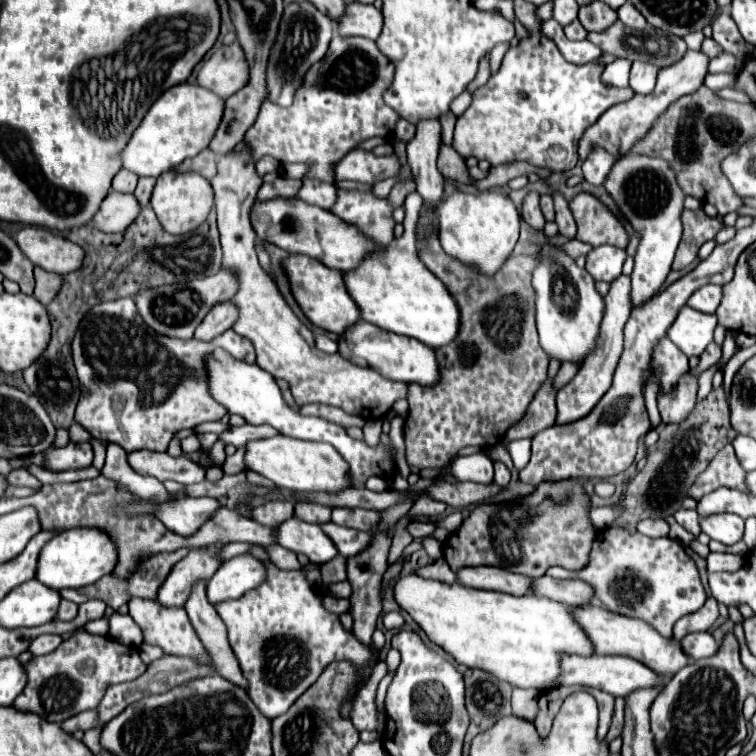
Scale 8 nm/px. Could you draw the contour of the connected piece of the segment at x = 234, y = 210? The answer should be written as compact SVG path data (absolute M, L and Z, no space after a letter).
M240 142L230 154L218 158L218 172L210 180L216 192L216 212L218 212L218 230L224 250L224 266L236 270L238 274L238 292L232 302L240 310L238 322L232 326L238 334L248 338L256 348L256 364L270 372L274 378L284 378L290 386L292 398L298 406L304 404L328 404L338 406L348 414L362 416L364 420L378 420L388 414L392 404L406 396L404 382L392 382L380 376L372 368L360 368L340 354L320 352L314 344L312 332L294 316L284 298L280 296L276 284L260 268L256 256L256 234L250 224L250 208L256 200L262 178L258 176L254 162L250 162L248 144Z

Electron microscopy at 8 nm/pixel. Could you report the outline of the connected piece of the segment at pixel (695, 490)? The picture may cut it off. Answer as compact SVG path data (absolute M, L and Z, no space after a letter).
M726 444L708 464L708 468L696 476L694 484L690 486L690 490L686 492L686 496L700 500L704 494L726 486L726 488L736 488L742 492L748 492L746 486L746 472L740 466L738 458L734 456L734 448L732 444Z

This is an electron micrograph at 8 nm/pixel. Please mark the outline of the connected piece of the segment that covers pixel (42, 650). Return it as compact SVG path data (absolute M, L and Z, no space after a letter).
M44 634L44 636L38 636L32 644L30 644L30 652L34 652L36 656L38 654L48 654L52 650L56 650L62 642L62 636L58 634Z

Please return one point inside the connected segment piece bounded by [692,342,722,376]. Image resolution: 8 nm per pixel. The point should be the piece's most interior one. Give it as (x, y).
(713, 353)

